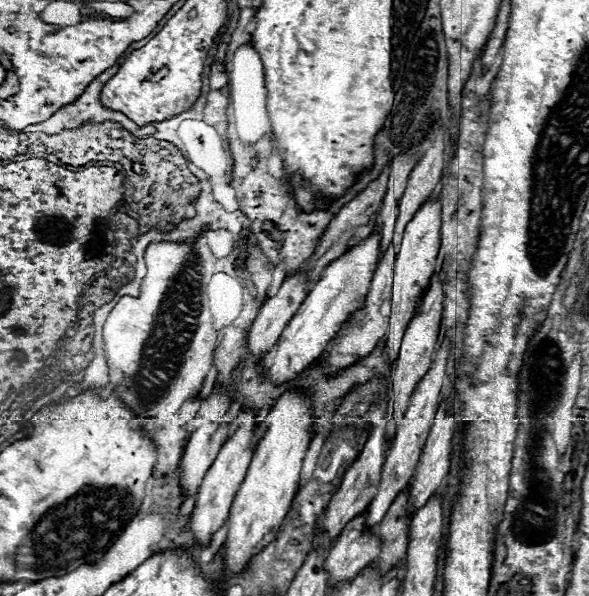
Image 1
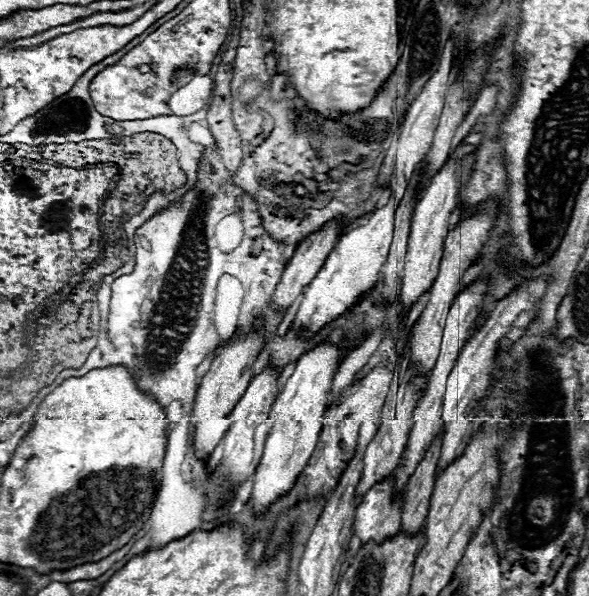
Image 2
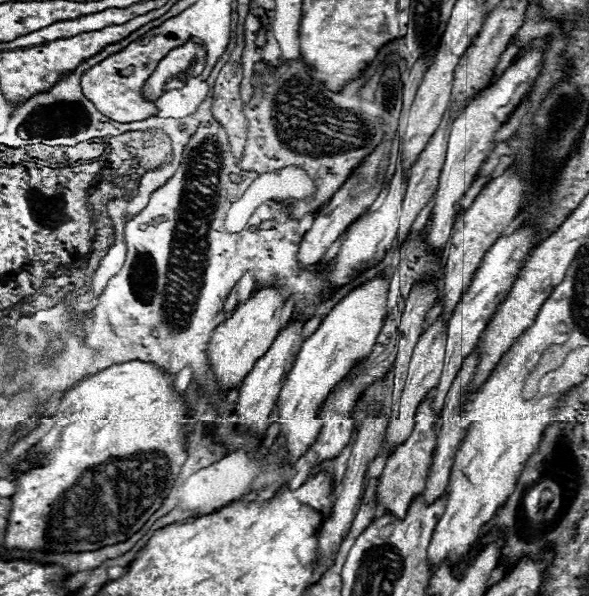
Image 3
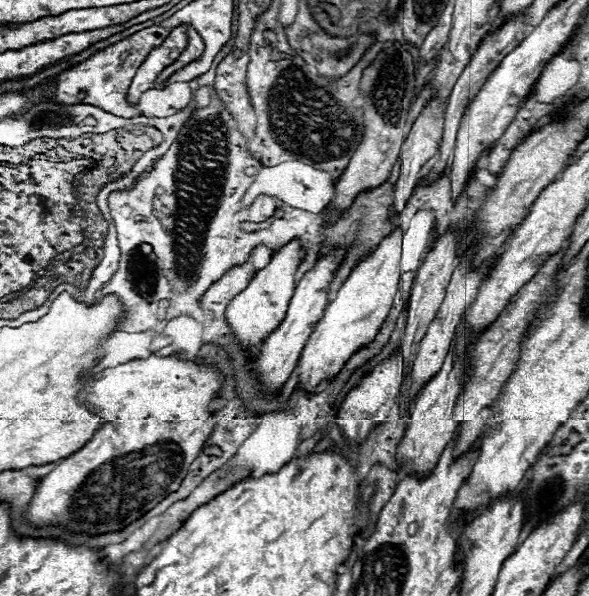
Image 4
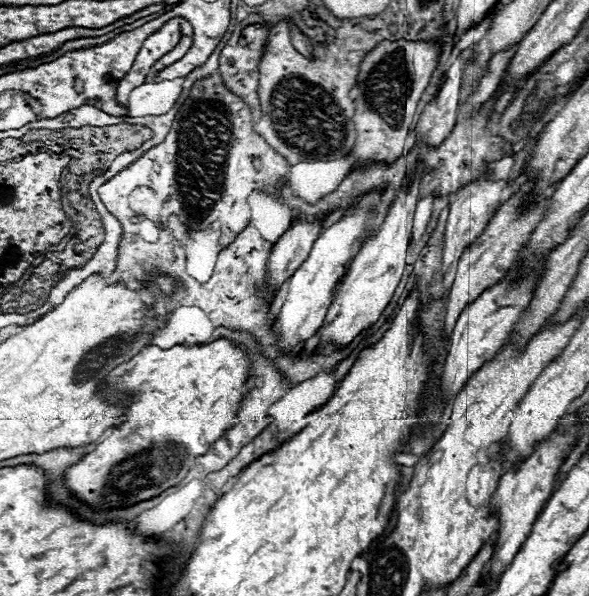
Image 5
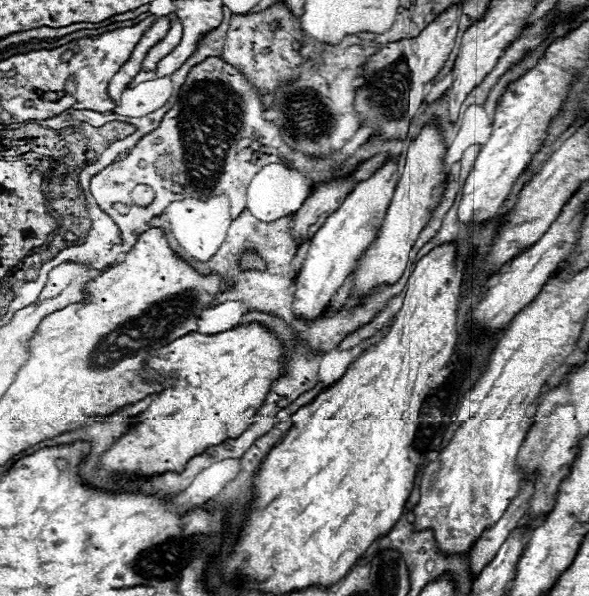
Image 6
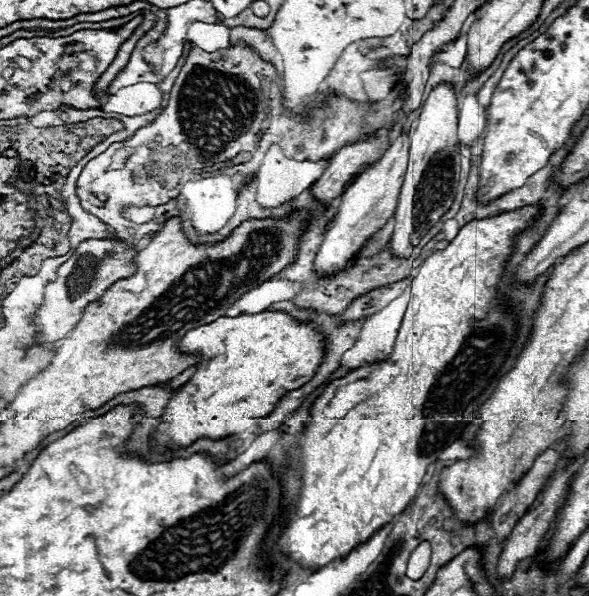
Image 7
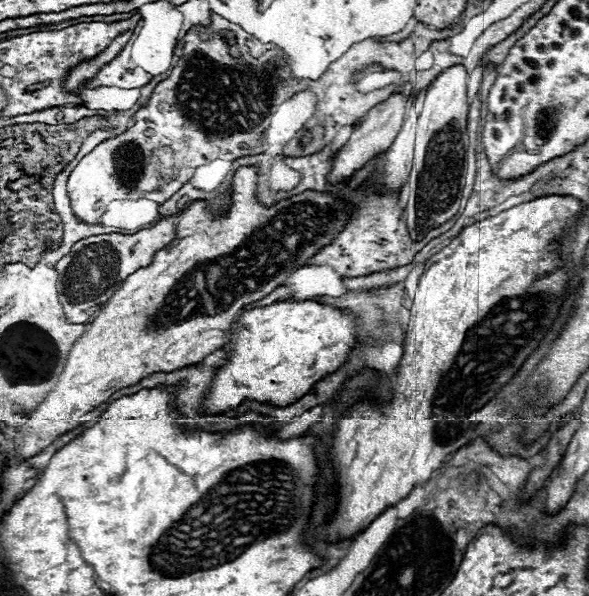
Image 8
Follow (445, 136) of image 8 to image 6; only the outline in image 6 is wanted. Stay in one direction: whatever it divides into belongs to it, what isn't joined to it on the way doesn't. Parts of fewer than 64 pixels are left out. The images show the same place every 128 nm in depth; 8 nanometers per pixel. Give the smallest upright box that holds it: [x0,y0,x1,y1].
[348,126,446,306]

